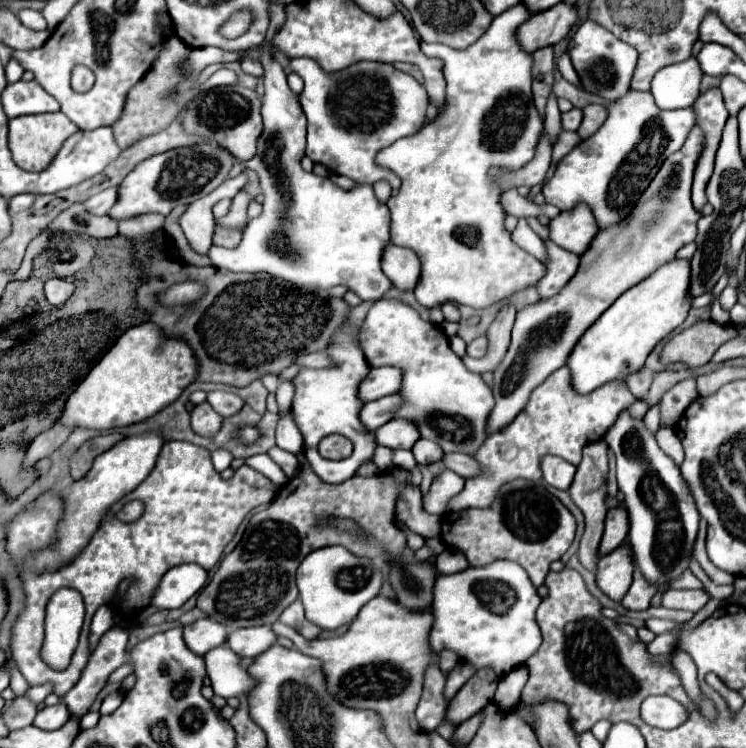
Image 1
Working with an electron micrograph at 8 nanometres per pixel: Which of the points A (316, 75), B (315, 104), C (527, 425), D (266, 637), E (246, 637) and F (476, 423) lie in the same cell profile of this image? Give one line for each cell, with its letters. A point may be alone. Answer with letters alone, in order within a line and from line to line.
A B
C
D E
F

